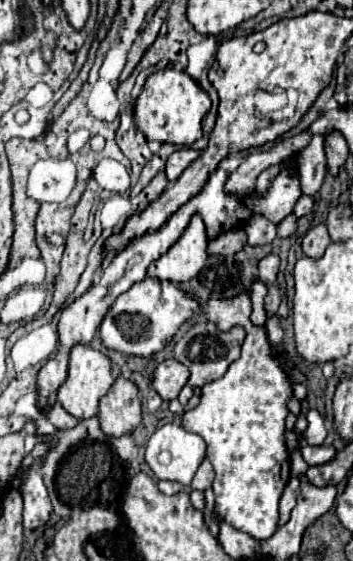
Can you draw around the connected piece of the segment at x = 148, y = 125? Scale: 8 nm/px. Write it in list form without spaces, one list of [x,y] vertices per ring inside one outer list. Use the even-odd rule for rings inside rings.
[[[166,68],[152,74],[140,96],[136,98],[134,120],[136,128],[146,136],[146,140],[156,140],[160,144],[176,144],[190,146],[198,138],[202,138],[202,118],[210,110],[210,98],[206,92],[182,70]]]

